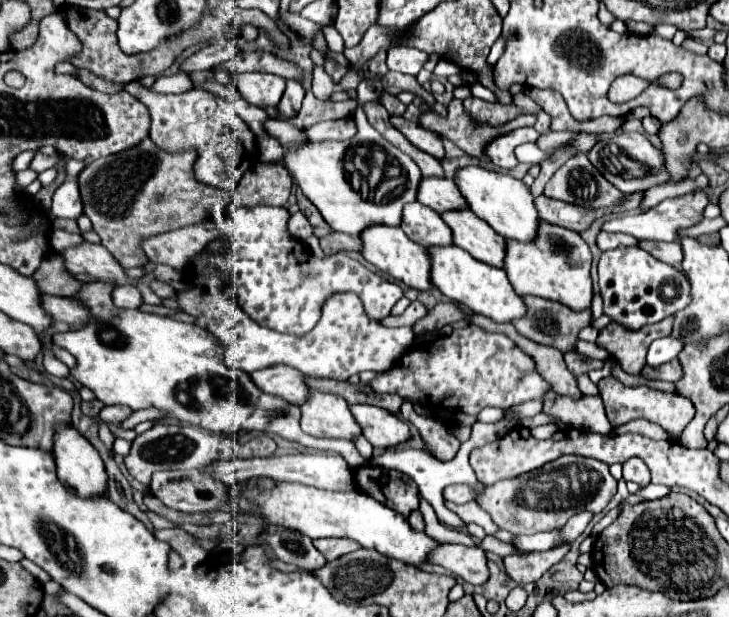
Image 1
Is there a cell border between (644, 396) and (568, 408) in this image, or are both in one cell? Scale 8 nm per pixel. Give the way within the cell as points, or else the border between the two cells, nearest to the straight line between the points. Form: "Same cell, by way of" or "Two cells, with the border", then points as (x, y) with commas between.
Two cells, with the border (599, 396), (602, 398), (607, 418), (610, 420), (611, 426), (613, 428)

